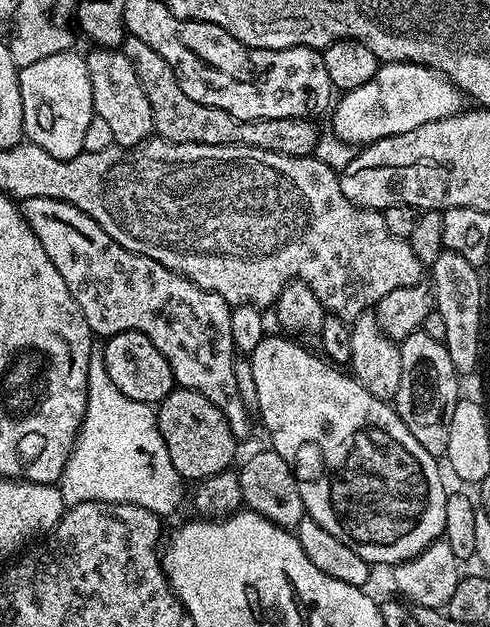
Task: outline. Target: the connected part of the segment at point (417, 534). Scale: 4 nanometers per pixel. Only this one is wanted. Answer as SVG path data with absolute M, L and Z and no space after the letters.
M281 333L276 334L266 334L265 338L259 341L259 345L255 345L252 355L248 356L258 394L255 411L256 414L257 411L261 414L261 423L265 426L270 441L273 442L270 443L272 450L277 451L279 457L283 457L287 461L287 465L291 465L293 475L297 478L299 485L299 497L303 497L306 516L314 519L319 525L323 525L323 529L327 529L327 533L331 533L331 537L339 537L339 541L343 541L343 545L355 549L355 553L359 553L359 557L363 557L370 565L377 565L377 563L396 565L423 553L423 549L427 549L427 545L442 538L445 533L447 489L445 489L444 481L441 480L441 471L437 468L438 460L431 453L427 453L427 449L423 449L423 445L419 445L419 441L415 441L415 437L411 437L411 429L407 429L407 425L403 425L396 410L386 400L371 397L371 393L367 393L367 389L363 389L361 382L352 374L344 375L341 372L344 370L338 369L334 364L322 358L320 354L312 355L307 348L292 343L289 340L292 338Z

